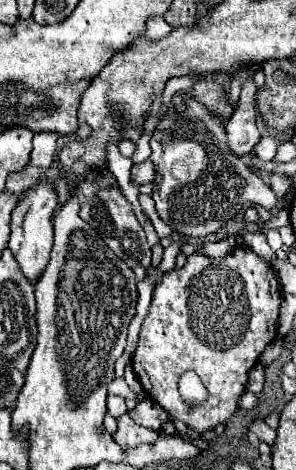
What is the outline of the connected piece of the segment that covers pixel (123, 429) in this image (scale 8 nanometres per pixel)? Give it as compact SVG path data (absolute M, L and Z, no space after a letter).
M123 414L117 418L117 430L115 430L113 438L121 448L135 448L139 444L155 442L159 438L159 434L151 428L143 428L143 426L135 424L129 418L129 414Z

